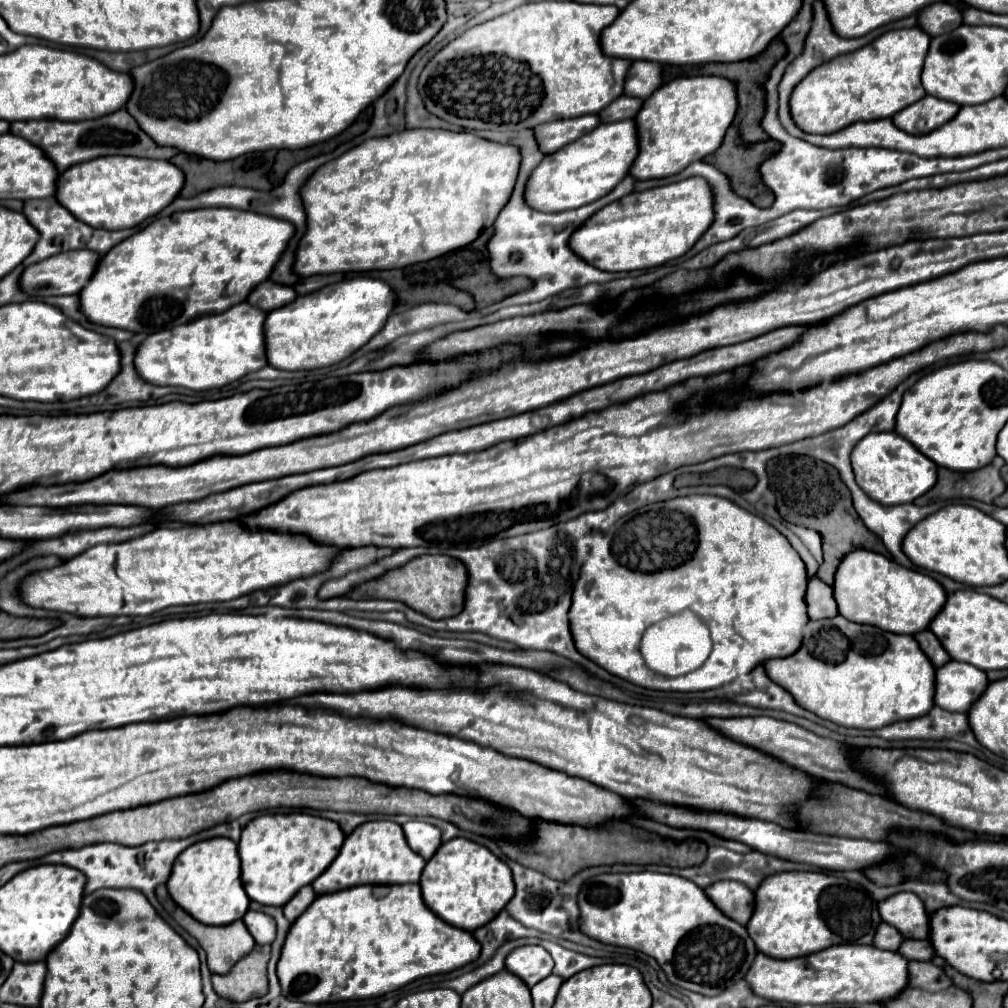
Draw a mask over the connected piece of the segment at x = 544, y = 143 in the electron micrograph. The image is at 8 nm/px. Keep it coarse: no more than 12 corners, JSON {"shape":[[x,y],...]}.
{"shape":[[596,114],[536,126],[540,152],[552,154],[600,124]]}

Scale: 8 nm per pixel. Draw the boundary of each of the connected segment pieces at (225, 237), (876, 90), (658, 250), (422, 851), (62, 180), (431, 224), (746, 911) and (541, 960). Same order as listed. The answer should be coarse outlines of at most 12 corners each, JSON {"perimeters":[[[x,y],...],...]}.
{"perimeters":[[[234,208],[156,218],[78,292],[152,334],[244,302],[292,236]],[[888,30],[820,64],[794,124],[832,134],[924,98],[930,36]],[[704,178],[632,192],[572,248],[606,272],[662,266],[714,220]],[[410,820],[402,826],[408,846],[430,860],[440,848],[440,830]],[[106,156],[58,174],[94,228],[134,228],[184,186],[170,162]],[[402,130],[300,188],[300,276],[406,268],[494,224],[518,148]],[[736,880],[706,888],[710,900],[738,924],[754,912],[754,890]],[[542,946],[508,954],[506,970],[530,988],[552,972]]]}

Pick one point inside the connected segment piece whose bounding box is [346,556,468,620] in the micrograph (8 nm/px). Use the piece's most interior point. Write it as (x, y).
(434, 586)

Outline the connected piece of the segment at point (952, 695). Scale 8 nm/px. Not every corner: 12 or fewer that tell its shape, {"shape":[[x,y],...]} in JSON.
{"shape":[[950,660],[936,668],[934,704],[968,712],[988,678]]}

